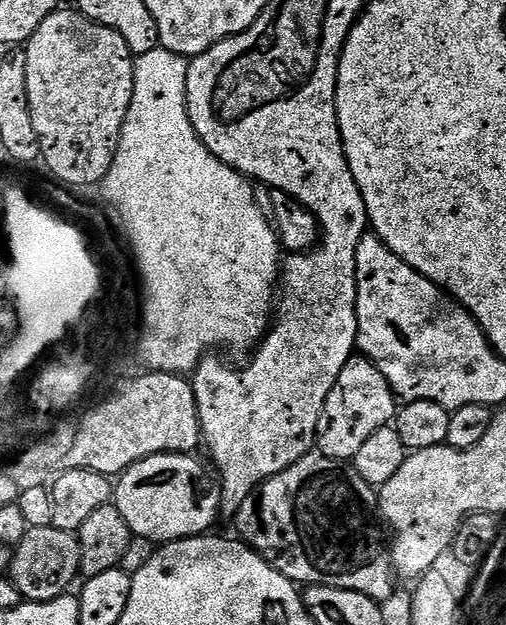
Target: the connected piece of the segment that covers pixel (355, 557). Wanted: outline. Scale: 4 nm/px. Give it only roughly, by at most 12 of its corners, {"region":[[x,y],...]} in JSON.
{"region":[[314,450],[236,535],[298,586],[385,602],[378,489]]}

